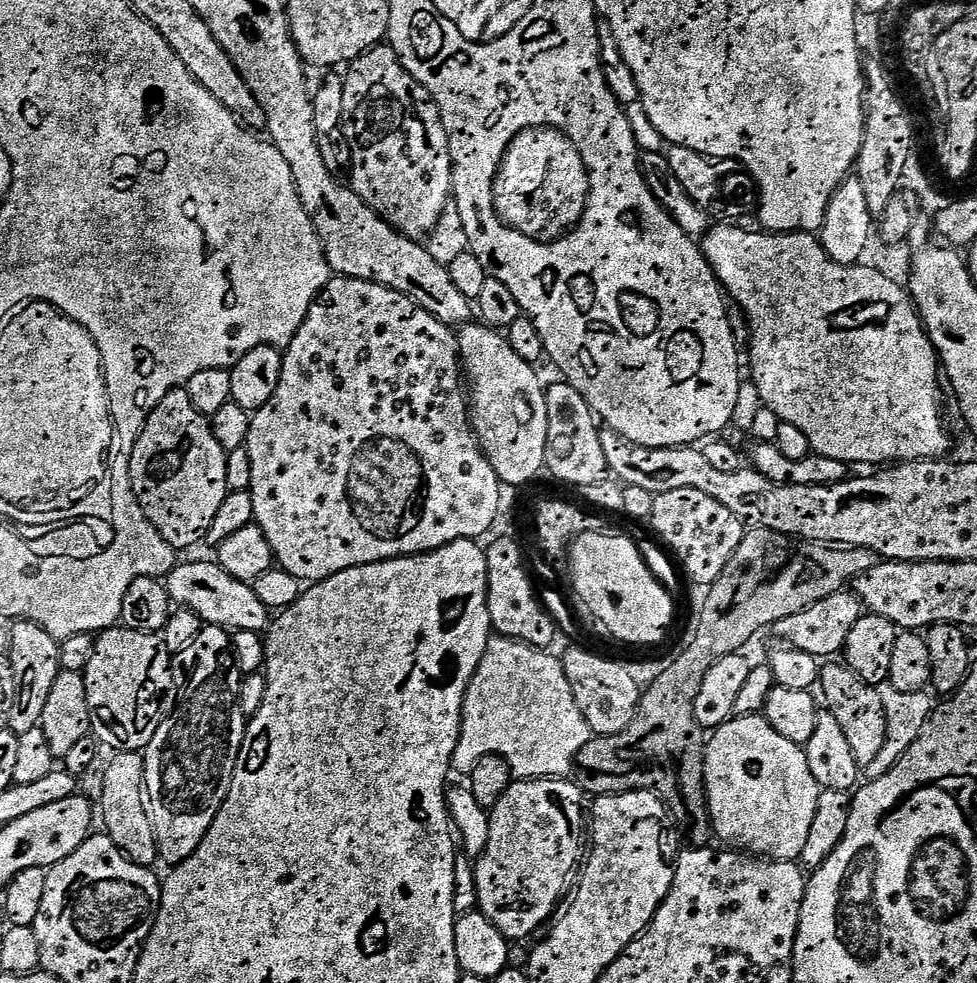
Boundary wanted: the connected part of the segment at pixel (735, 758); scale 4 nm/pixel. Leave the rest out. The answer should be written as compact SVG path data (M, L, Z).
M763 715L729 718L711 733L704 748L704 790L708 793L713 833L728 843L725 845L770 860L799 861L822 789L814 774L810 774L803 747L790 742L790 738L782 738Z

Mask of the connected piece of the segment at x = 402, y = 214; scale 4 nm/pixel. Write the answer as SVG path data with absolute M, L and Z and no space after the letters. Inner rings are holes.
M377 46L357 56L351 64L347 65L348 72L342 79L342 116L339 129L345 132L346 141L350 146L350 173L352 172L352 180L350 179L350 187L358 194L358 198L362 198L362 202L366 202L387 224L397 228L398 231L406 236L413 238L424 238L433 231L436 221L445 212L449 198L452 194L452 159L450 158L450 150L448 149L448 135L444 129L444 123L440 117L440 111L434 101L432 95L425 90L415 78L400 65L400 61L396 59L394 50L390 46Z

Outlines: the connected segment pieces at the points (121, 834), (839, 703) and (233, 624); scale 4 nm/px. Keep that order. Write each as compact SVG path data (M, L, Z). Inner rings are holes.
M117 751L103 769L104 782L98 812L104 815L103 831L135 864L152 866L157 863L156 835L144 790L144 758L140 752Z
M828 662L828 664L819 669L819 679L818 679L818 689L820 688L819 695L822 697L822 704L823 707L828 711L830 714L834 714L834 718L838 721L838 726L842 726L842 735L845 736L847 744L850 746L850 751L854 754L854 762L859 764L861 769L865 768L870 764L870 762L874 761L874 758L877 757L878 753L881 751L882 746L886 743L886 715L885 711L882 708L882 702L878 696L878 692L876 690L875 684L867 684L861 676L857 675L856 672L852 671L851 668L848 667L847 663L839 662L840 664L830 664L834 662Z
M192 560L189 564L177 563L166 577L166 585L171 603L191 609L205 625L227 628L233 633L263 633L270 623L270 610L262 598L254 594L251 583L234 578L218 562Z

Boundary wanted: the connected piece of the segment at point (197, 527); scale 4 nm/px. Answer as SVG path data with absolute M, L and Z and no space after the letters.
M187 391L168 392L149 412L132 447L128 473L132 479L132 493L136 495L136 501L170 547L183 550L207 537L210 522L214 522L214 514L218 514L222 502L228 497L227 458L228 453L224 451L218 438L214 438L211 419L203 416L194 402L190 402Z

